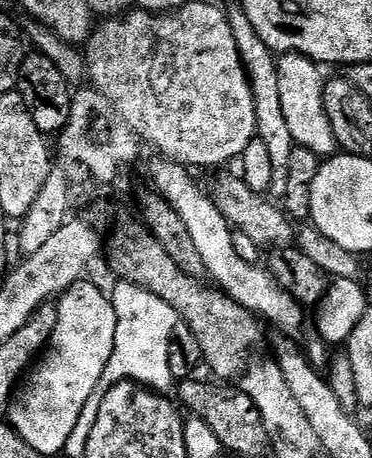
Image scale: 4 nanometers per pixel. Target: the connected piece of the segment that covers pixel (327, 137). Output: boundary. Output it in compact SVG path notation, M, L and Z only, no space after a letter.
M285 53L277 59L278 77L279 77L279 96L280 104L283 105L284 120L291 129L291 137L294 138L296 146L303 149L311 149L319 157L328 157L338 150L337 138L331 127L331 121L327 117L325 108L325 84L326 76L321 76L322 68L306 55L295 55Z

